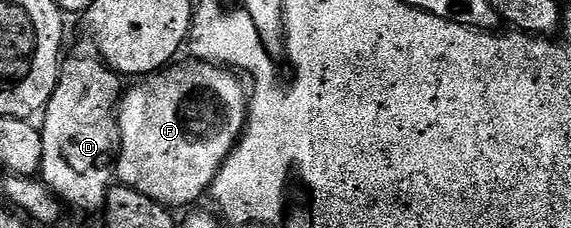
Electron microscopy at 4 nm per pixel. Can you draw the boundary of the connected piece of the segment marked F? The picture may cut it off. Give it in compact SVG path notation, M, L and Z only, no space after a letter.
M189 62L182 64L179 68L175 66L167 67L165 70L143 79L139 88L134 88L123 95L117 109L118 118L118 138L120 147L116 157L116 176L119 181L127 188L134 188L140 194L152 198L158 204L164 204L171 209L178 210L181 204L194 204L202 195L207 195L208 189L218 179L218 173L222 170L222 165L231 159L235 151L234 143L243 139L246 122L248 119L248 103L246 104L246 88L238 81L239 73L237 71L221 67L216 64L207 64L205 62Z

